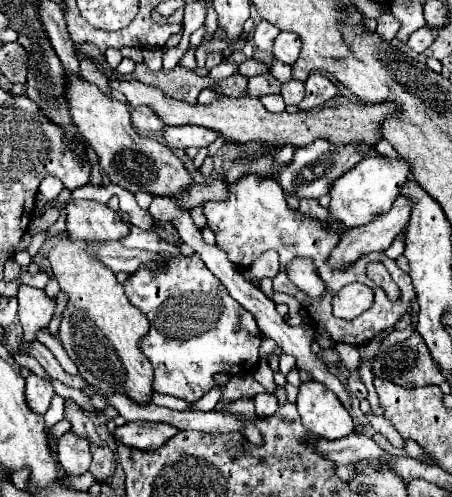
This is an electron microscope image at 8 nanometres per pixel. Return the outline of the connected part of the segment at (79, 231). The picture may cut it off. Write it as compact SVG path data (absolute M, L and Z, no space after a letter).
M70 200L66 204L66 230L72 240L118 240L128 234L128 224L106 204Z

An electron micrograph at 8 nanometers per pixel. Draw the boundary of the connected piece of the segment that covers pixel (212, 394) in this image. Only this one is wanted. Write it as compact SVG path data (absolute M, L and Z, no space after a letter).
M220 384L220 386L214 386L204 398L200 398L196 404L192 404L192 410L214 410L214 406L222 400L222 396L224 396L224 388L226 388L226 384Z

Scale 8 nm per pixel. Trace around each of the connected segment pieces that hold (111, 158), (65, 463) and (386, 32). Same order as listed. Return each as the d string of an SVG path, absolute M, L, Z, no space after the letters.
M72 74L68 84L68 102L72 108L74 124L96 150L100 166L112 184L118 184L134 194L148 192L152 196L182 194L194 184L186 166L168 146L156 142L154 138L146 138L132 128L126 104L116 102L112 96L102 94L96 86Z
M68 430L66 434L62 434L56 442L56 456L60 460L60 466L70 474L84 474L90 466L92 454L90 454L90 442L78 434L74 434L72 430Z
M377 22L376 31L384 40L393 40L401 27L400 22Z

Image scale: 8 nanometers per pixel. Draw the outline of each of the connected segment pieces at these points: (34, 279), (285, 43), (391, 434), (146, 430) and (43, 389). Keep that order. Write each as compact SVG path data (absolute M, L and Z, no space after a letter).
M43 271L36 275L22 274L22 283L35 288L45 288L49 280L49 275Z
M290 32L278 34L278 38L274 42L274 56L280 62L292 66L300 56L300 38L296 34L290 34Z
M364 414L364 418L366 418L366 422L368 424L372 424L382 436L386 436L388 438L388 442L392 444L392 446L396 446L396 448L400 448L400 450L404 450L404 442L396 436L396 430L392 428L392 424L388 424L388 420L384 420L384 416L378 416L378 414Z
M126 422L124 426L116 428L114 436L134 448L140 450L156 450L164 446L172 436L176 436L180 430L172 428L170 424L160 424L160 422Z
M32 374L26 378L26 396L28 396L28 406L34 412L44 414L54 396L54 388L52 388L50 380L44 380L44 378L38 378Z

